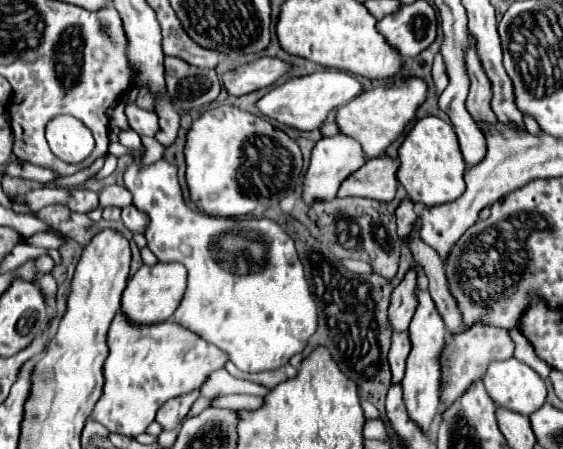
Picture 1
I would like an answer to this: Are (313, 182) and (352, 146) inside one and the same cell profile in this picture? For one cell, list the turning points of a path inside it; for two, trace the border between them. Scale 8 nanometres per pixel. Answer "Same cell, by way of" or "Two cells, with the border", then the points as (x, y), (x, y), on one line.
Same cell, by way of (317, 182)

